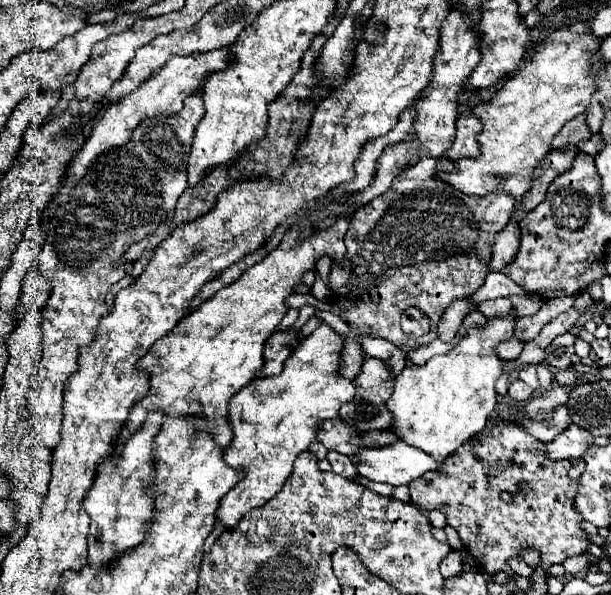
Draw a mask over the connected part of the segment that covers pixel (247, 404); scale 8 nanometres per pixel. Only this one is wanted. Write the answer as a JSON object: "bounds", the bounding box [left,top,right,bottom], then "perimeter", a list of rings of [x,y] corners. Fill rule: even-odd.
{"bounds":[217,322,355,528],"perimeter":[[[321,322],[285,360],[283,372],[259,378],[251,388],[243,388],[231,400],[231,420],[235,420],[235,440],[225,452],[225,460],[233,468],[243,468],[245,478],[235,484],[217,510],[217,520],[233,528],[249,510],[271,500],[293,472],[295,458],[313,442],[325,420],[339,416],[339,408],[355,398],[355,382],[341,374],[343,338],[325,322]]]}

